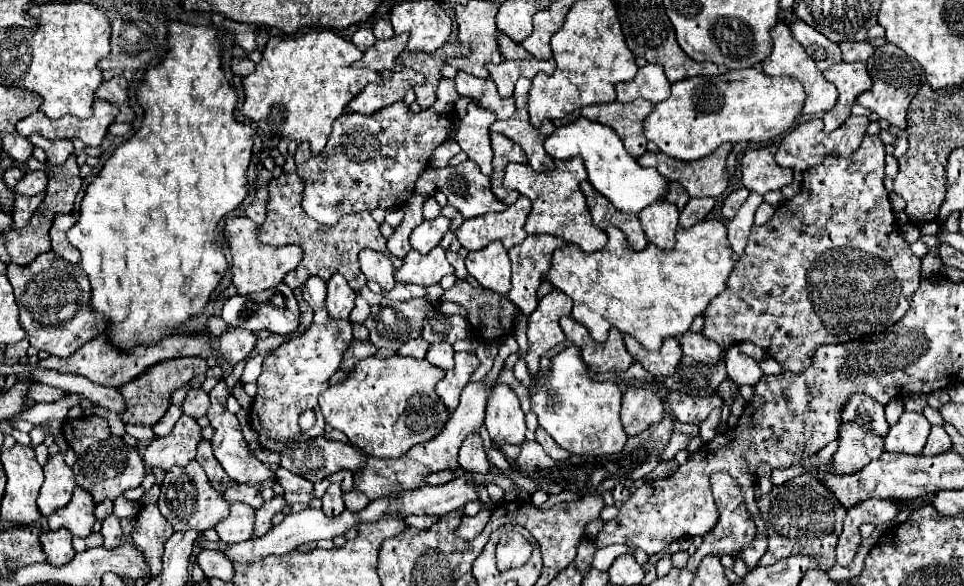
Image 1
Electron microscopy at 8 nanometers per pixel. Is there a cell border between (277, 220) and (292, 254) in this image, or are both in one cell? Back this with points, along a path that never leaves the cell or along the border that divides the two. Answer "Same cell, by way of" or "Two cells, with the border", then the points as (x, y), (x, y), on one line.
Two cells, with the border (257, 226), (256, 237), (262, 243), (273, 245), (274, 247), (298, 245), (298, 247), (302, 248), (302, 262), (296, 269), (290, 271), (283, 280)

